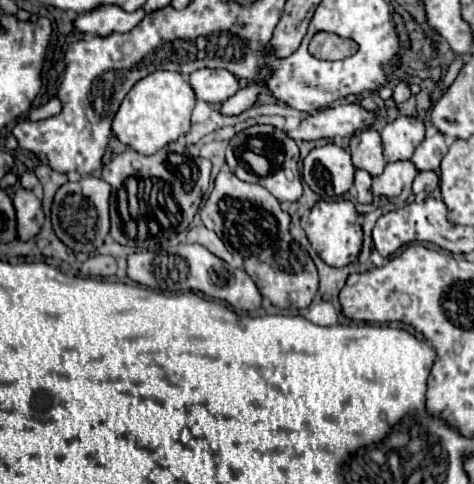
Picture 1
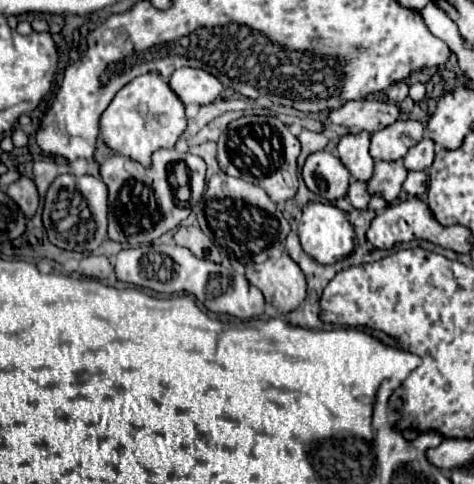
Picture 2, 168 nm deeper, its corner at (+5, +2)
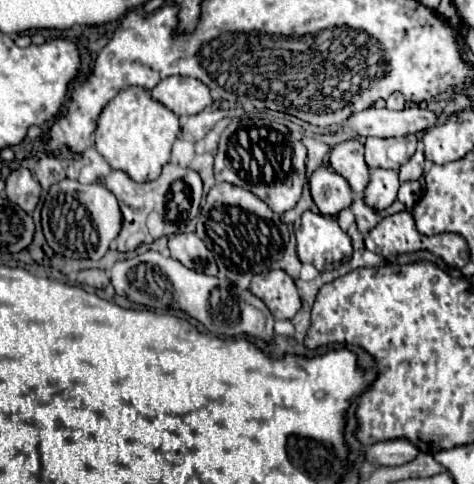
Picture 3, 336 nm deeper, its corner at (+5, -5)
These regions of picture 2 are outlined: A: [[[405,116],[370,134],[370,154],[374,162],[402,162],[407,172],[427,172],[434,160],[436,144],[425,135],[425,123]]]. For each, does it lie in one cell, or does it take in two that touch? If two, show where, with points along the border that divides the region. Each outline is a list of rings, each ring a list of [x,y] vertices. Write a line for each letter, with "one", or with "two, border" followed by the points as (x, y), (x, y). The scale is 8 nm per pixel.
A: two, border (425, 135), (412, 147), (401, 160)

